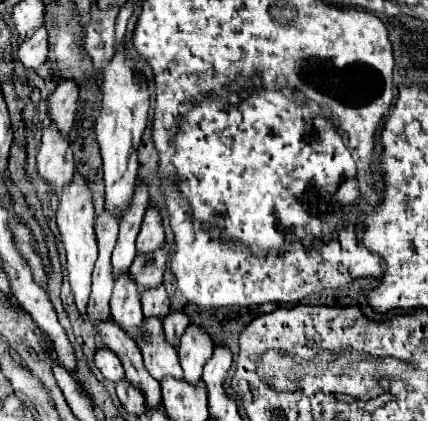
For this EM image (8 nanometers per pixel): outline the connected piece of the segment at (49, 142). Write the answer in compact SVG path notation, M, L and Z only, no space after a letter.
M53 121L43 129L43 141L37 153L37 169L39 175L51 187L55 187L55 191L61 191L75 173L69 137L63 135Z

